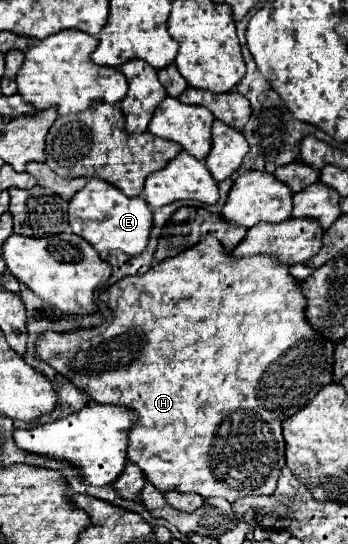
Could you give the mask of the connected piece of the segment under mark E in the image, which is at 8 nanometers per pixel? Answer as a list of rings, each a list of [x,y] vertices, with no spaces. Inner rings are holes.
[[[91,178],[69,202],[69,226],[73,234],[85,238],[97,252],[121,250],[129,256],[139,256],[149,242],[153,216],[141,196],[129,198],[113,184],[101,178]]]

